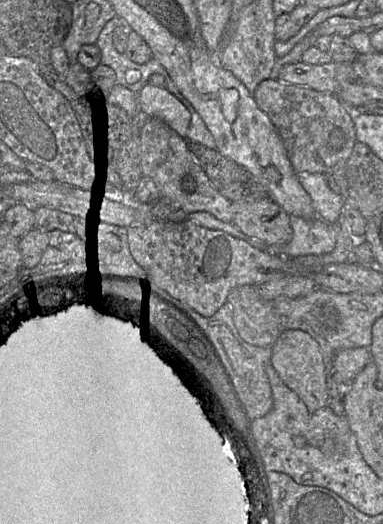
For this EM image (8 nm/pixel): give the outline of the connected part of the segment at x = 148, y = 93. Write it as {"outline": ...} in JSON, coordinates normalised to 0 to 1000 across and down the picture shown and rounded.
{"outline":[[[381,160],[360,177],[360,197],[366,210],[392,225],[418,227],[470,261],[486,263],[496,216],[431,166]]]}

